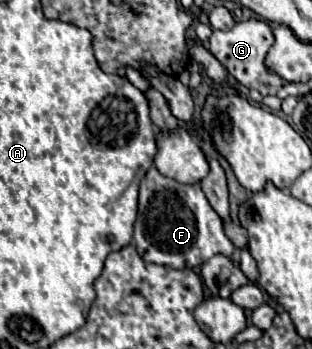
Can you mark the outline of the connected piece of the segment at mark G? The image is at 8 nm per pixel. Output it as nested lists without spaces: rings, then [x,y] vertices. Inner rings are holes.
[[[258,19],[240,21],[232,29],[226,29],[226,31],[214,29],[208,39],[210,53],[226,67],[226,71],[248,89],[258,89],[262,95],[276,95],[286,83],[286,81],[280,81],[280,77],[272,75],[264,65],[264,57],[270,47],[272,47],[272,29],[268,27],[268,23],[258,21]]]

